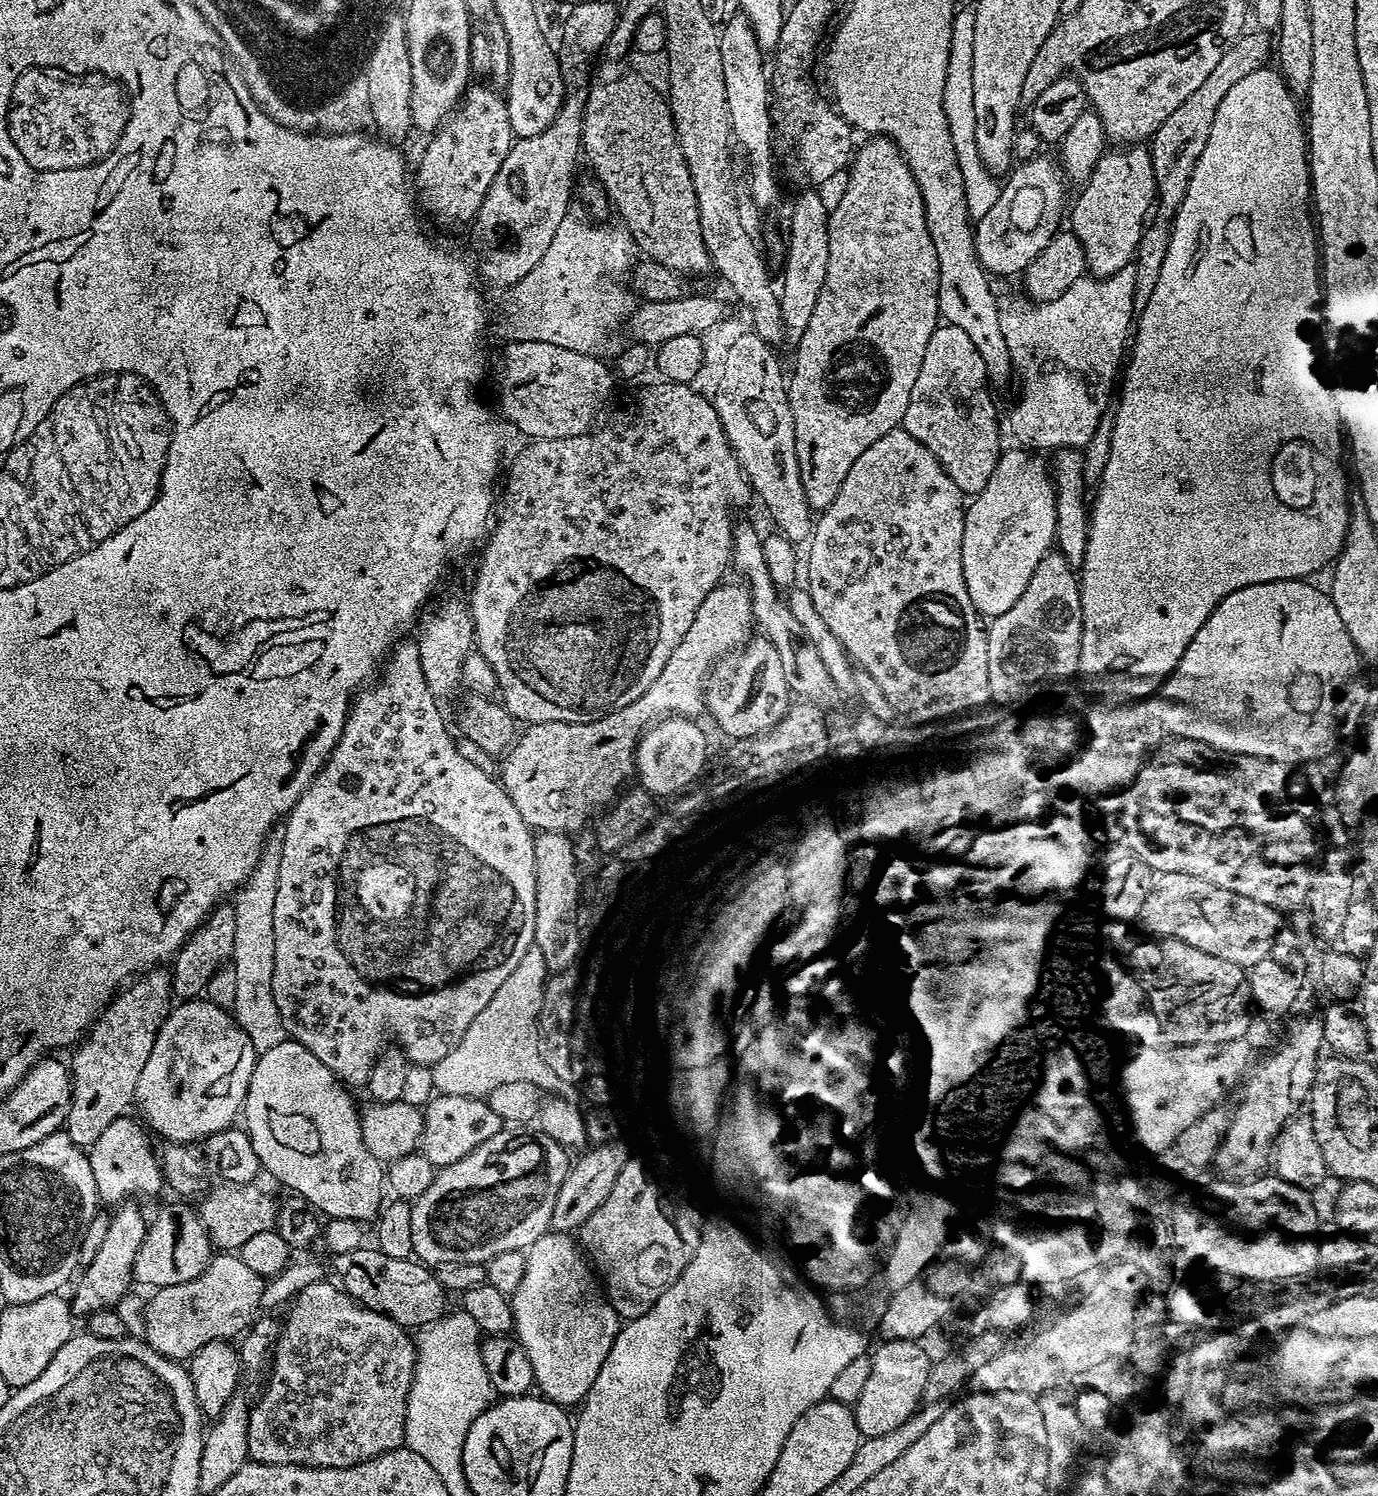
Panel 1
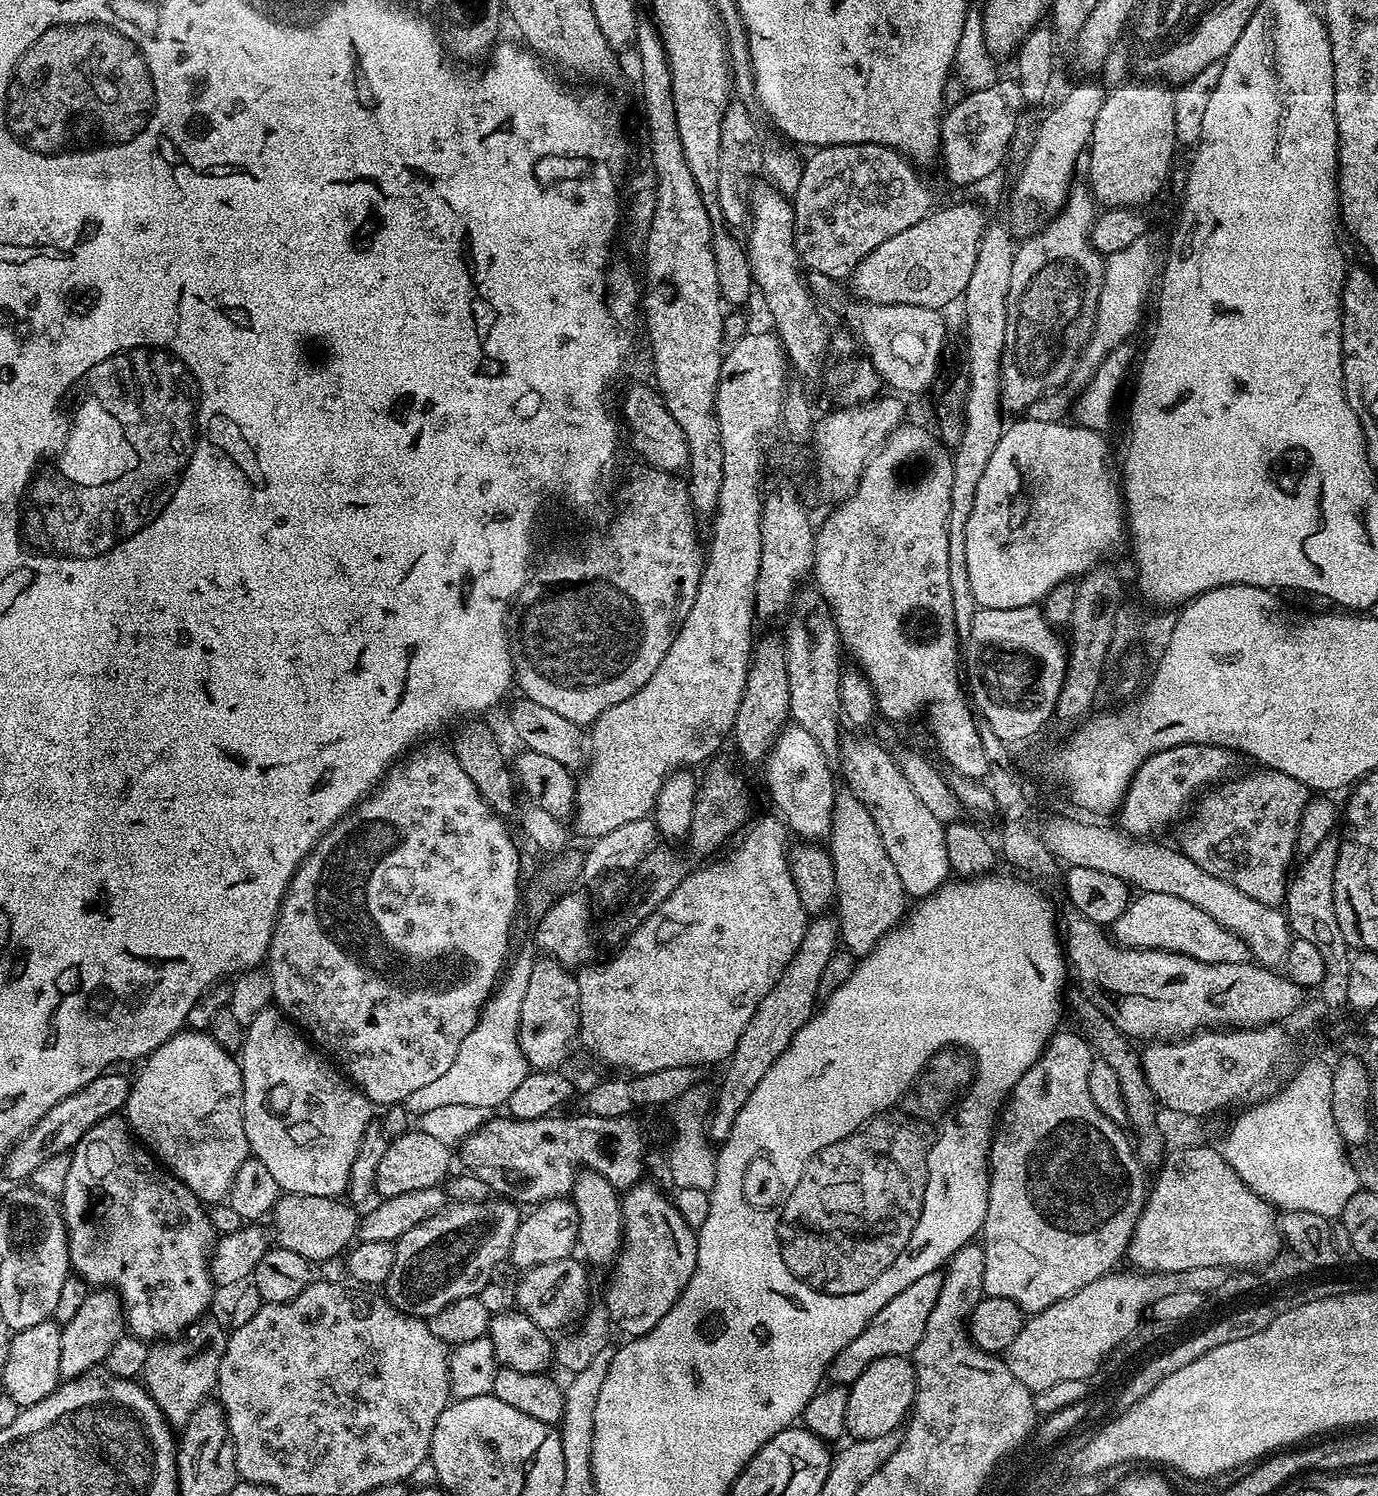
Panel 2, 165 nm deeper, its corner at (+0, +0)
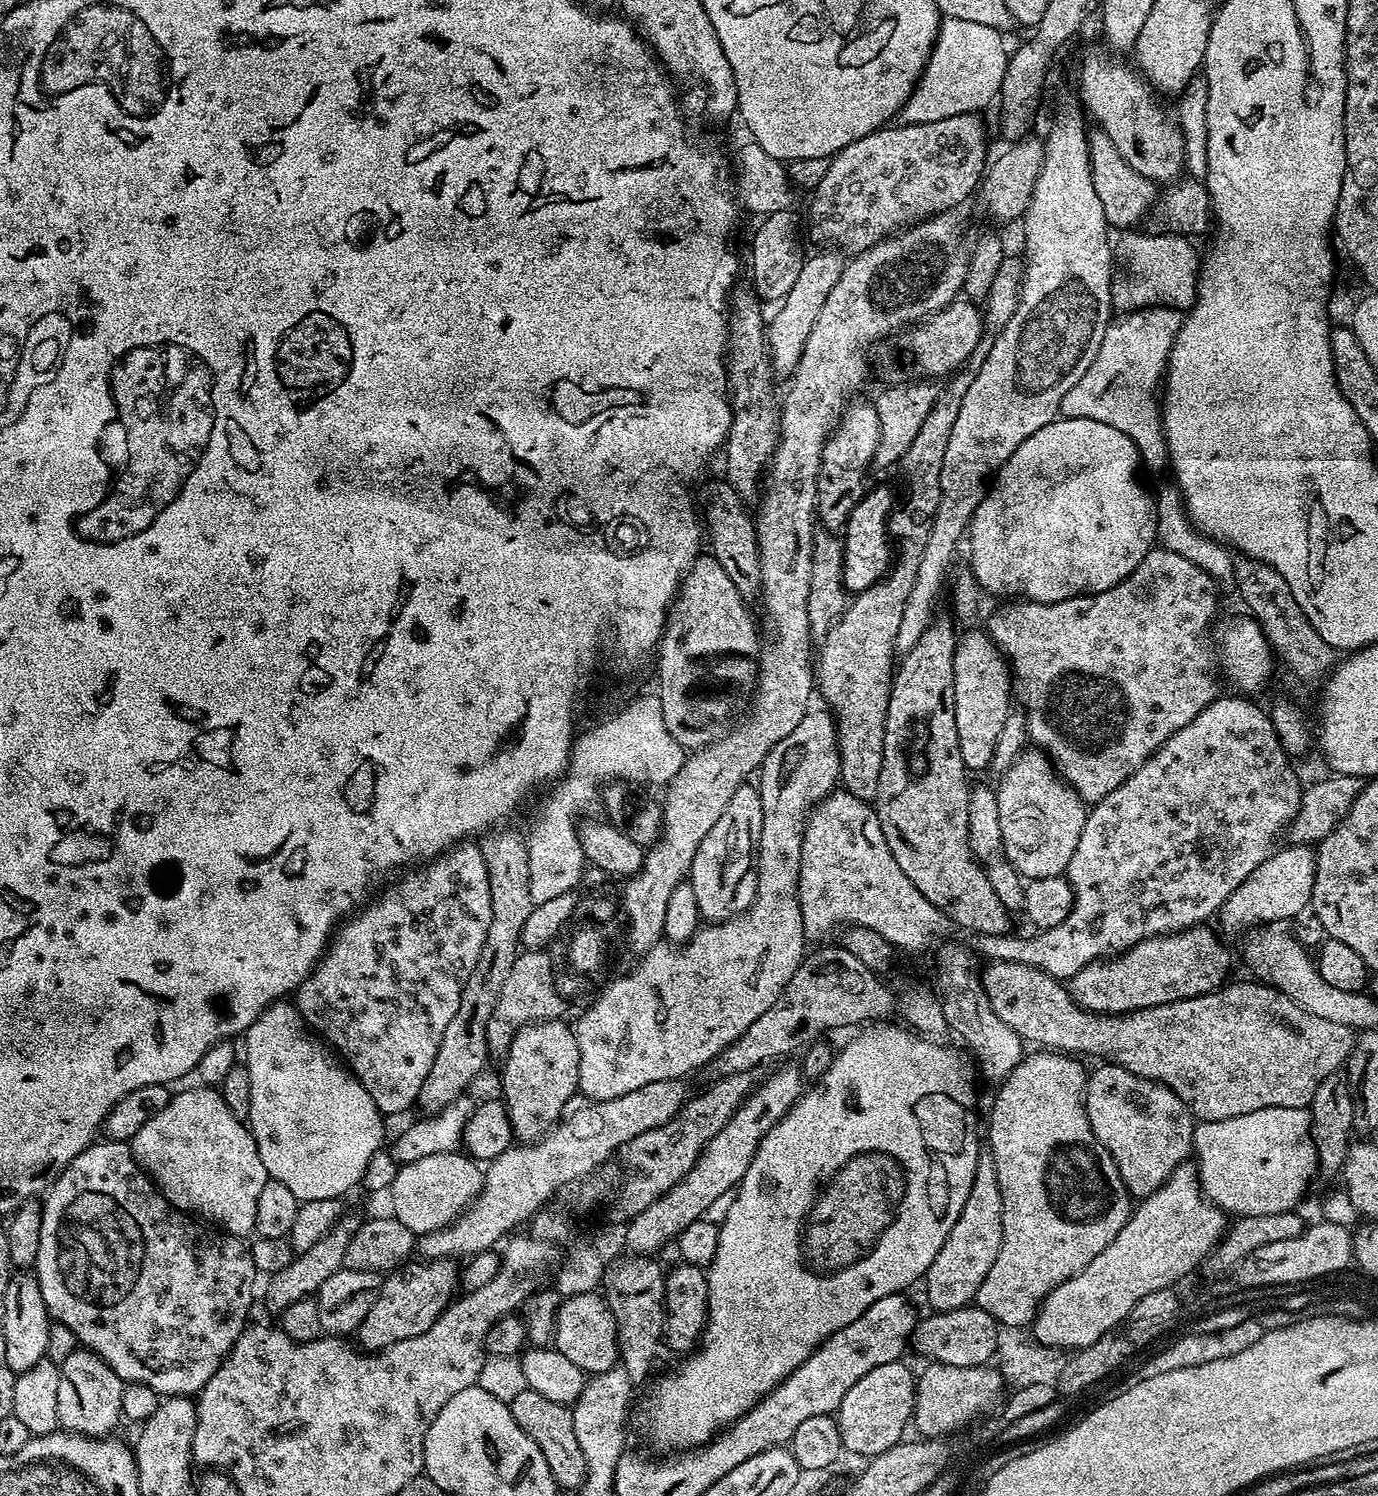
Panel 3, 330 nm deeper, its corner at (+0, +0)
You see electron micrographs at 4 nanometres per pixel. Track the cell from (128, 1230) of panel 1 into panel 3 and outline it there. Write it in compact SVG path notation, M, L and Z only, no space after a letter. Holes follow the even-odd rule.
M85 1348L75 1349L59 1365L59 1370L57 1423L65 1431L77 1432L83 1436L102 1438L109 1435L109 1431L122 1418L124 1381L118 1378L99 1355Z

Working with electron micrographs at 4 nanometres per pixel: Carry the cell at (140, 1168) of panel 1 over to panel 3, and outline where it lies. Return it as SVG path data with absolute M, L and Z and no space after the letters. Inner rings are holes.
M104 1138L99 1142L94 1142L86 1150L82 1150L82 1154L78 1154L78 1158L71 1160L71 1162L69 1162L61 1171L60 1175L57 1176L55 1180L51 1181L50 1187L47 1189L46 1195L42 1200L42 1234L38 1238L38 1254L36 1255L36 1262L34 1265L34 1275L38 1282L38 1286L42 1290L42 1302L46 1302L46 1310L53 1321L68 1326L76 1335L77 1341L79 1341L85 1349L99 1355L122 1381L130 1384L150 1386L150 1390L154 1390L161 1397L167 1398L170 1396L191 1397L193 1394L199 1393L200 1389L206 1386L206 1382L210 1382L214 1370L218 1370L220 1363L228 1357L229 1350L234 1346L234 1342L249 1323L250 1317L248 1317L248 1311L252 1308L252 1283L258 1278L258 1271L254 1264L254 1258L251 1257L249 1245L245 1243L241 1237L229 1236L228 1233L223 1230L217 1230L215 1227L209 1226L204 1222L197 1222L187 1212L179 1212L179 1210L168 1203L166 1197L158 1191L156 1185L152 1183L148 1173L143 1171L140 1165L136 1163L136 1159L132 1156L132 1149L125 1143L125 1141Z

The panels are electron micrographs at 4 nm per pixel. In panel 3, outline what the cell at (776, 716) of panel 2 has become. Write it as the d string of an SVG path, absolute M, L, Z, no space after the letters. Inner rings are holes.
M745 782L734 790L730 802L726 802L726 810L718 817L718 822L710 826L706 838L698 842L698 850L694 854L692 868L688 871L687 883L694 890L694 898L698 898L698 910L701 917L709 923L720 923L741 916L754 902L756 897L756 847L762 834L762 798L759 787Z

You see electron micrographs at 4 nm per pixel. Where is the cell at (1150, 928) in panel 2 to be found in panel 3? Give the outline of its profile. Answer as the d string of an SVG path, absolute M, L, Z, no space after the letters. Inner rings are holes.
M1197 926L1183 928L1180 932L1169 932L1167 936L1152 936L1115 958L1087 964L1067 981L1066 987L1072 995L1073 1002L1078 1006L1091 1012L1102 1012L1105 1016L1123 1016L1125 1012L1137 1012L1140 1008L1162 1006L1166 1002L1178 1002L1214 992L1229 979L1228 971L1231 968L1232 956L1224 949L1223 942L1208 929L1208 926Z

